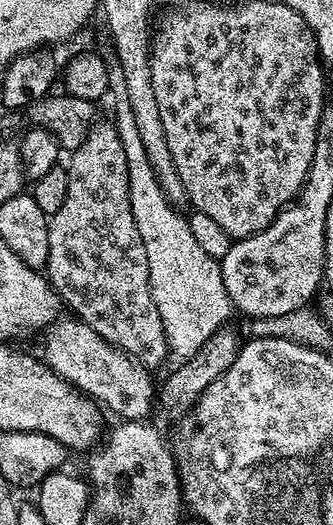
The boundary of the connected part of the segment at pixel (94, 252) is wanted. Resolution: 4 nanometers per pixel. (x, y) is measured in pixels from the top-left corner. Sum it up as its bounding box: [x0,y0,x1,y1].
[44,122,168,369]

